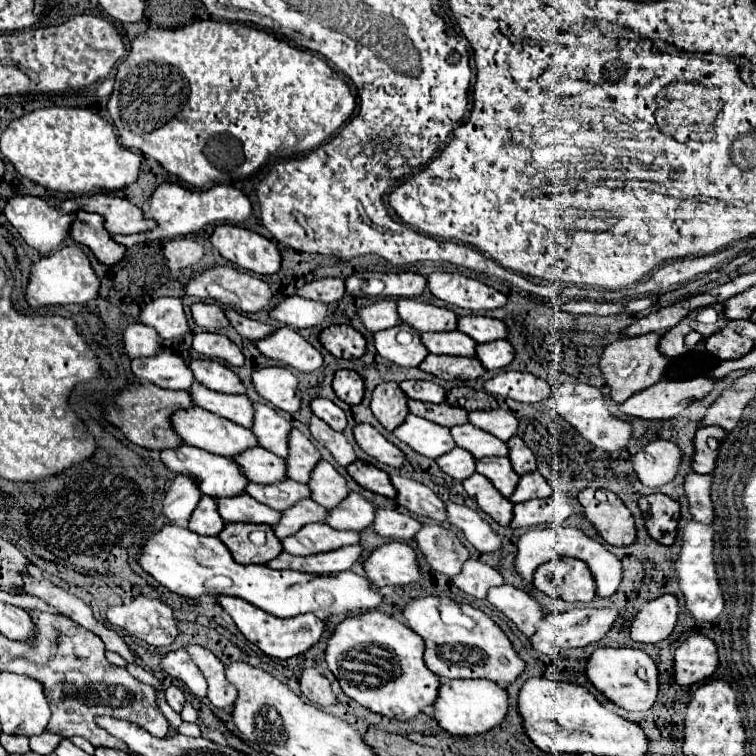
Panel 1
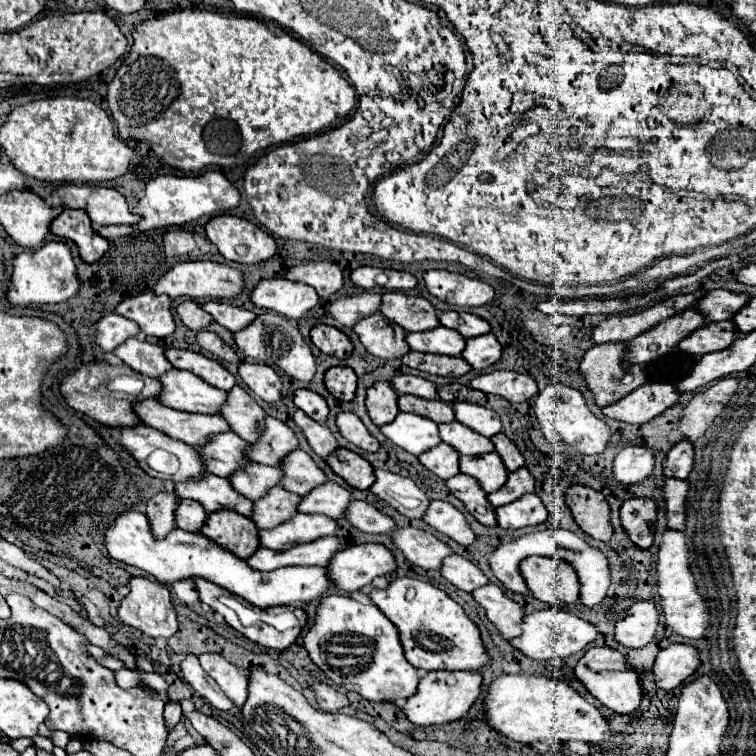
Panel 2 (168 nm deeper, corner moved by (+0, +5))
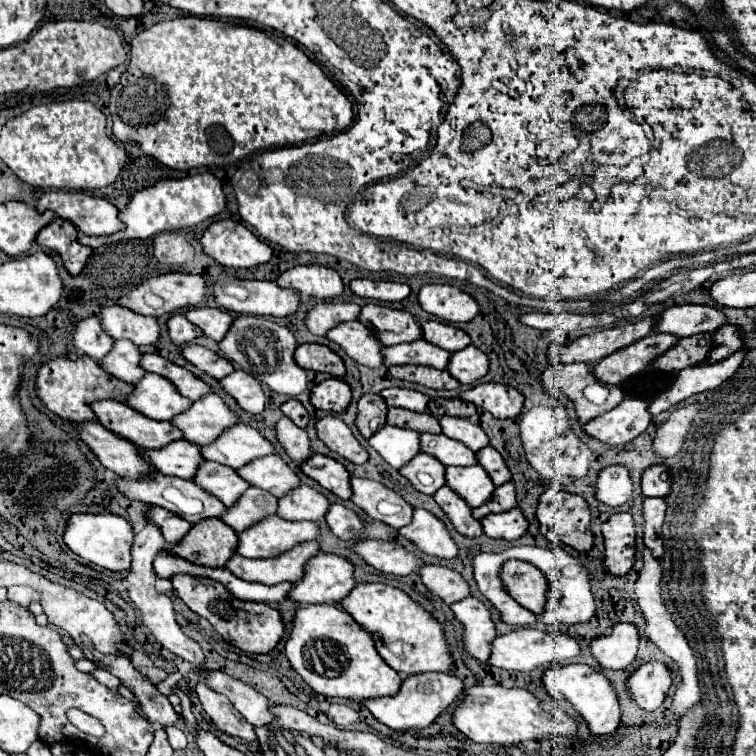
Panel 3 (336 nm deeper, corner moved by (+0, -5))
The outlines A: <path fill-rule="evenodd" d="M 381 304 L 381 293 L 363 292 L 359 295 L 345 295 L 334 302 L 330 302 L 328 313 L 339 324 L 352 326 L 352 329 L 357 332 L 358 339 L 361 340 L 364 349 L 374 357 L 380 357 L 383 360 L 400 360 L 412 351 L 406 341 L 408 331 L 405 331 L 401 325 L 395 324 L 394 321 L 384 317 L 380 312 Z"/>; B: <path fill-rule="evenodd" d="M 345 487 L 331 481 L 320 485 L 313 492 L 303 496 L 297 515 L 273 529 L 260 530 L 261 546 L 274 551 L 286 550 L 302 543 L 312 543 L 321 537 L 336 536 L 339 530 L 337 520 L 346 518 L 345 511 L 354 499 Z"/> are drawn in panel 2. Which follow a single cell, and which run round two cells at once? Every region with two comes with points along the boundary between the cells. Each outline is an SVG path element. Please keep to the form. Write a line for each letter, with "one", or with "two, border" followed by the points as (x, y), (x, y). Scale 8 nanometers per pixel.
A: two, border (379, 312), (363, 317), (352, 326)
B: two, border (298, 512), (324, 514), (336, 520)

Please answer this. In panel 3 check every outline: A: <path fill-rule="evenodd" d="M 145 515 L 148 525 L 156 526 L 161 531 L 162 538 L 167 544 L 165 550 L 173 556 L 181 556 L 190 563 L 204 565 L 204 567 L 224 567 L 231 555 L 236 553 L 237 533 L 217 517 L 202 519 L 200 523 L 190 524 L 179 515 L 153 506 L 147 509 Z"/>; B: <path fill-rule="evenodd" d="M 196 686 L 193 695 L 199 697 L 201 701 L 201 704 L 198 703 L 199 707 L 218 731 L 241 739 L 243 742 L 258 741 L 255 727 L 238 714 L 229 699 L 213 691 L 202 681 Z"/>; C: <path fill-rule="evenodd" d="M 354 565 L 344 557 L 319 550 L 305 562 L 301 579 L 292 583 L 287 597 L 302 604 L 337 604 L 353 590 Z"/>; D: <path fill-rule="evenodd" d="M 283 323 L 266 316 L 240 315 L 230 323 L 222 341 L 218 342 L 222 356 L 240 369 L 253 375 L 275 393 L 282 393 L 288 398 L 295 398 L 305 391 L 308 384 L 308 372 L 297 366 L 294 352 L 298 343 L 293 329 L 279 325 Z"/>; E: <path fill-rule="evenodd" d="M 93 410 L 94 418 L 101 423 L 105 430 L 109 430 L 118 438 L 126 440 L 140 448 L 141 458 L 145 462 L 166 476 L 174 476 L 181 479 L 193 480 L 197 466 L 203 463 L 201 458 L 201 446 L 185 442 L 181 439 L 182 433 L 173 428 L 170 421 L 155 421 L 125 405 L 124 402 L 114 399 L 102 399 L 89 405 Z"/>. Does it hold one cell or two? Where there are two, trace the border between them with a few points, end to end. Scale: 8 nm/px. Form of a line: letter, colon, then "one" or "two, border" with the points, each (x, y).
A: two, border (192, 524), (176, 543), (167, 547)
B: one
C: one
D: one
E: two, border (180, 439), (178, 438), (156, 448), (140, 449)

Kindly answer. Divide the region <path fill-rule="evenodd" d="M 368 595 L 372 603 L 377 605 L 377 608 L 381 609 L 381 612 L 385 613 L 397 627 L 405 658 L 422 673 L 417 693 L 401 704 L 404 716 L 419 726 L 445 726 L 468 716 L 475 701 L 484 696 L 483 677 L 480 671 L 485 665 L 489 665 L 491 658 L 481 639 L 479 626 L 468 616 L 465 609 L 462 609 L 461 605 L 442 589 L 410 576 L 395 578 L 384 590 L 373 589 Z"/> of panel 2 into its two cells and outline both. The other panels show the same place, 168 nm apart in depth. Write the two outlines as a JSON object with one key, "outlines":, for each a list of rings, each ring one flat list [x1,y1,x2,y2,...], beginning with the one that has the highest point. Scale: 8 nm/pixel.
{"outlines":[[[404,576,389,582,384,590,373,589,368,594,373,604,399,630,407,661,420,672,478,671,489,665,491,658,481,639,479,626,452,596,417,578]],[[431,671,420,676,417,693,401,704,404,716,419,726,445,726,470,714,475,701,483,697,483,677,478,671]]]}

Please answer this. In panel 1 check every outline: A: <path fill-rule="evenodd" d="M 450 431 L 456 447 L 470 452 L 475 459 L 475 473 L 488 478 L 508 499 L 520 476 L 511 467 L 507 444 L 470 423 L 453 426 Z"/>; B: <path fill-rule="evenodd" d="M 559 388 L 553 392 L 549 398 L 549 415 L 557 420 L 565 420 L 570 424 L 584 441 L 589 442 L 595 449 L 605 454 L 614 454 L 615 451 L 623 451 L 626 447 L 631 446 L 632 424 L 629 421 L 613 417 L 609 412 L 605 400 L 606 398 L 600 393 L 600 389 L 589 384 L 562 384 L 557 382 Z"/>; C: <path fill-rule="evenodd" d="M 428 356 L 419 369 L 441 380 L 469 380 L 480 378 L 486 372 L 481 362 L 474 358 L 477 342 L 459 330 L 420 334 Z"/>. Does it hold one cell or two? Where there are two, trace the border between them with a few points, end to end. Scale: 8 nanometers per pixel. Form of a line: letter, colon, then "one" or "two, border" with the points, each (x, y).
A: two, border (507, 457), (490, 455), (475, 459)
B: one
C: two, border (429, 353), (451, 355), (473, 357)

